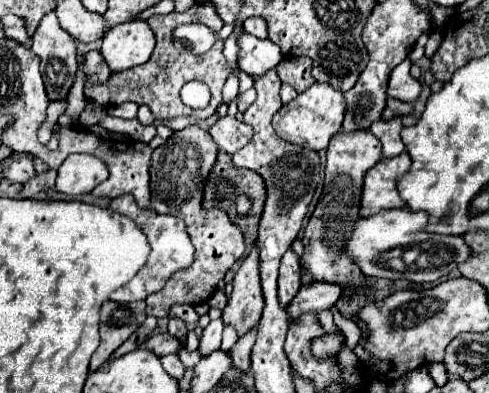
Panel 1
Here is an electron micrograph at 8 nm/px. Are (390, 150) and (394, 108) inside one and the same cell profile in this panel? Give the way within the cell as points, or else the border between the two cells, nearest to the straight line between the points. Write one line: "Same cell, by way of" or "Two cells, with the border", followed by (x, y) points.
Two cells, with the border (382, 120), (391, 120), (395, 117), (400, 117), (408, 114), (416, 116)

